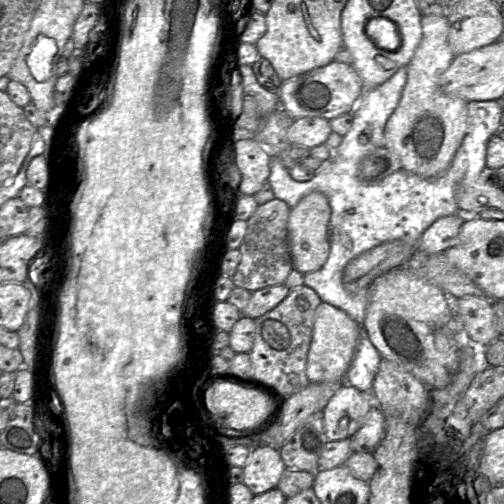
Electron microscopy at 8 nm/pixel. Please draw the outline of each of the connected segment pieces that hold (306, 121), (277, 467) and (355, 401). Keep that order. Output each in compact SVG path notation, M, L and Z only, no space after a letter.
M321 117L294 119L288 130L288 139L293 146L313 148L326 143L332 133L330 121Z
M255 445L243 468L243 483L256 496L277 488L285 469L279 450L266 445Z
M345 378L343 385L331 397L321 413L328 440L350 439L363 425L373 406L373 394L349 385Z

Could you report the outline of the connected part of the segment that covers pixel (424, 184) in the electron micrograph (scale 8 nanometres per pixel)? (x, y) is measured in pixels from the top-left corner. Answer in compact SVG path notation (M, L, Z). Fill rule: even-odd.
M402 67L383 84L364 90L353 110L350 131L333 151L333 156L323 161L322 169L316 171L313 179L296 181L281 161L271 158L268 181L276 198L283 200L291 208L313 191L320 191L328 198L331 207L330 254L321 269L304 274L304 285L315 290L323 302L345 310L361 326L368 307L369 287L358 292L349 291L343 282L345 266L363 252L387 241L417 243L436 220L456 214L457 189L474 185L486 168L487 145L498 133L502 116L501 100L470 101L466 135L450 166L441 175L426 178L401 169L376 184L365 184L357 177L358 164L368 153L385 147L385 126L400 102L406 81L407 69Z

